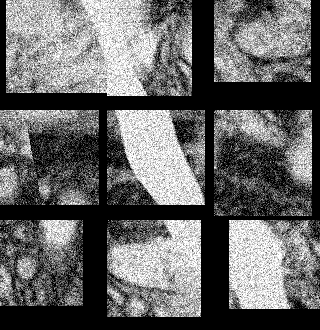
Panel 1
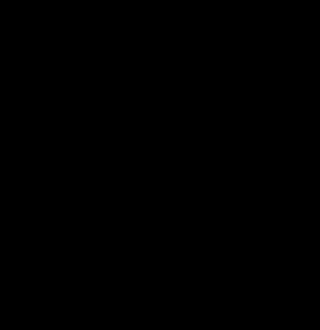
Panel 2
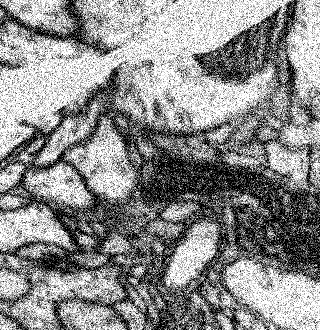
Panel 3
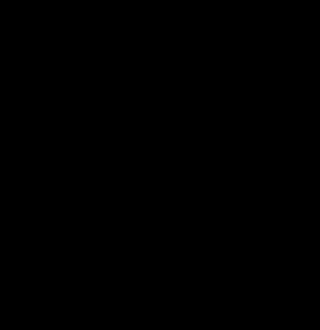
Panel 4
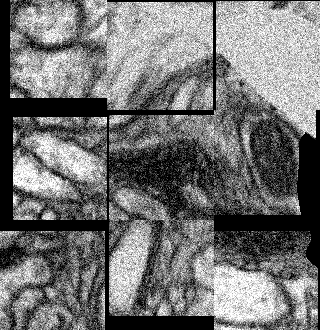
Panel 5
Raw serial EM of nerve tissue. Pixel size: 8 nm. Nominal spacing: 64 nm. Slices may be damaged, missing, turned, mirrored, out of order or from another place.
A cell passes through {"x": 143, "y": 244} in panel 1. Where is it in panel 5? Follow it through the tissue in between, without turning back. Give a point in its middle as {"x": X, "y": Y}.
{"x": 245, "y": 294}

